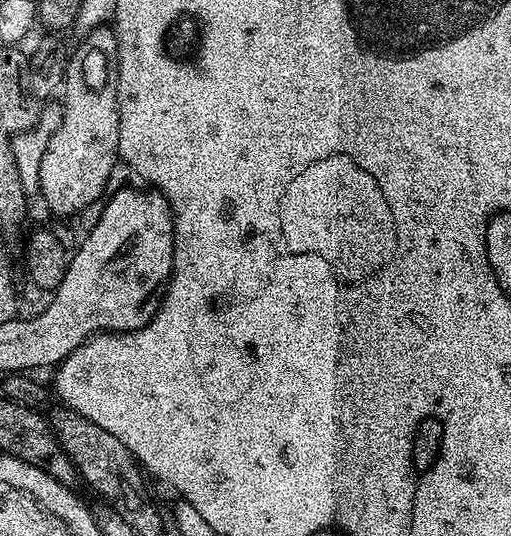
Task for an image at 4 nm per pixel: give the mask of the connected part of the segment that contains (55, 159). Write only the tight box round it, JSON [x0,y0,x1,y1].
[39,25,119,216]

